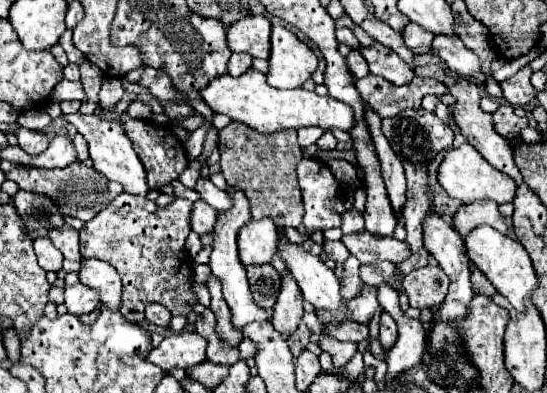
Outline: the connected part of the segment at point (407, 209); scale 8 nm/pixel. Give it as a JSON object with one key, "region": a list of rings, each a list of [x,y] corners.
{"region":[[[406,109],[396,117],[388,117],[382,121],[382,133],[386,135],[390,147],[394,149],[394,153],[398,155],[398,159],[404,165],[406,171],[406,179],[408,179],[408,191],[406,191],[406,203],[402,207],[402,219],[404,219],[404,227],[408,231],[408,245],[412,249],[410,259],[406,259],[404,263],[400,263],[400,271],[408,273],[412,269],[424,267],[428,263],[430,253],[424,249],[424,233],[422,233],[422,225],[424,219],[428,217],[430,209],[432,209],[432,197],[430,197],[430,185],[428,185],[428,165],[432,163],[432,159],[440,153],[440,151],[448,151],[452,147],[452,129],[436,117],[436,113],[426,111],[426,109]]]}

